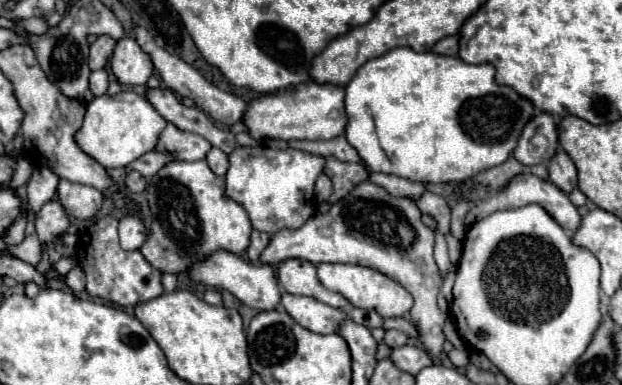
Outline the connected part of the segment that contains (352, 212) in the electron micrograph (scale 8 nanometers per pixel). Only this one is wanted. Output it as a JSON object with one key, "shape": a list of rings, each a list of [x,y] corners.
{"shape":[[[369,181],[355,185],[341,201],[331,205],[327,213],[317,213],[305,221],[299,229],[283,229],[271,237],[269,247],[263,251],[263,263],[279,263],[291,257],[305,259],[313,265],[317,263],[355,263],[365,265],[387,277],[393,277],[401,283],[413,297],[411,321],[419,331],[423,347],[437,361],[437,355],[443,351],[445,335],[443,325],[447,313],[437,305],[437,293],[441,287],[441,277],[437,263],[433,259],[435,233],[421,221],[421,209],[409,197],[393,197],[383,187],[377,187]]]}

